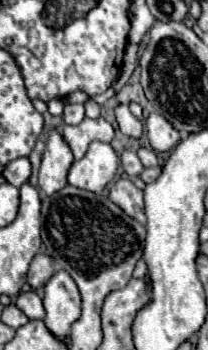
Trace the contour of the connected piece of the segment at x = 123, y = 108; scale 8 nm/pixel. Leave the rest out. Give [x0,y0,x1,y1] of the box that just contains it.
[115,103,143,139]

